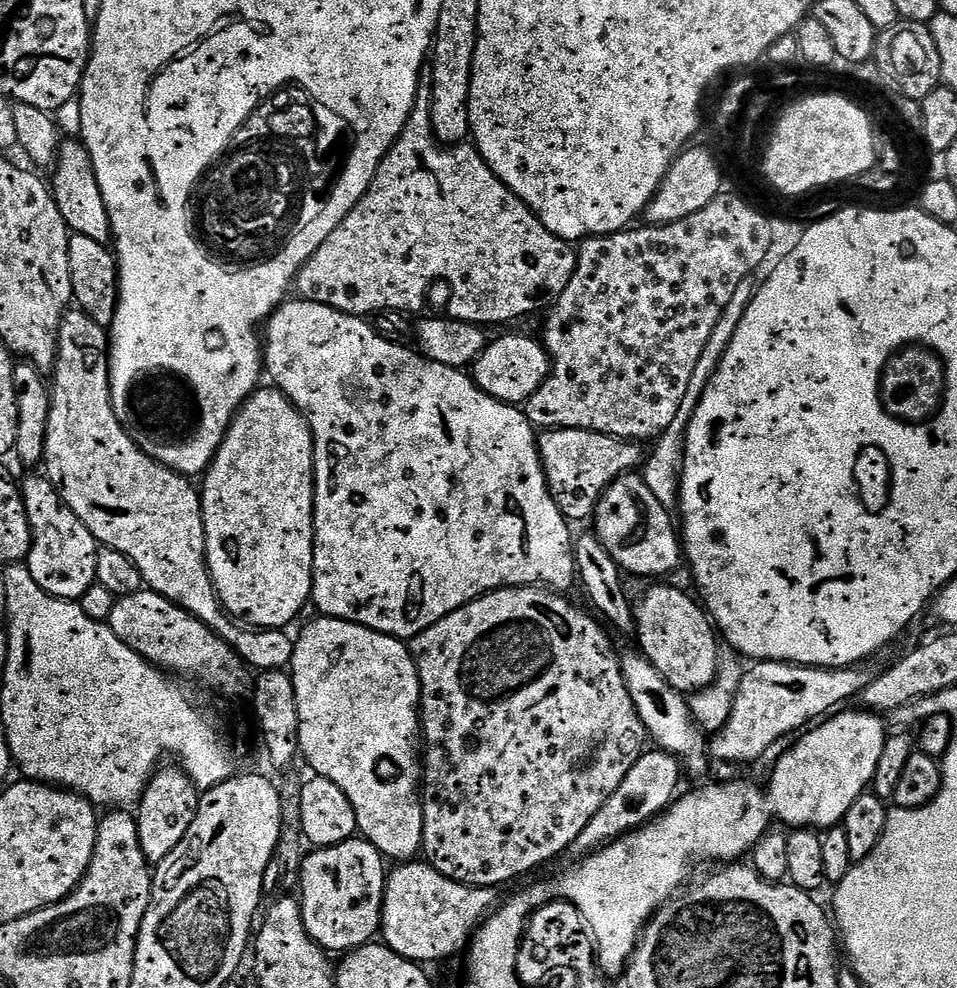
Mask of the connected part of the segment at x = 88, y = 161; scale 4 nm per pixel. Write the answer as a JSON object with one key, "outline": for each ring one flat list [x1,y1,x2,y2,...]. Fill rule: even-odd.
{"outline":[[68,138,61,143,58,163,52,174,52,180,50,179,52,196,56,199,56,205,66,222,69,233,94,238,94,242,99,244,108,244,112,240,110,214,102,202,102,190,98,190,94,162,79,139]]}

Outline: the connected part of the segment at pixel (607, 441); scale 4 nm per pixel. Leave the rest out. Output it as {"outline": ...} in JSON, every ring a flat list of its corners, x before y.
{"outline":[[550,428,539,433,538,443,548,489,558,510,569,522,591,521,608,485,622,475,635,473,642,464,639,443,590,430]]}

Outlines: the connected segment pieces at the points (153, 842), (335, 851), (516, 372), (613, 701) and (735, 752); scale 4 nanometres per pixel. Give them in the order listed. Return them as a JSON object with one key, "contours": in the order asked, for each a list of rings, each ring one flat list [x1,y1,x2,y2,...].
{"contours":[[[157,767,156,771,152,773,152,778,144,787,144,792,141,794,138,807,134,812,142,854,152,866,163,862,166,854,170,854,170,850,174,850,174,846,178,846,178,842,182,842,182,838,186,838,186,834,190,830,190,822,194,822,194,814,198,814,202,795,201,789,196,787,183,767,164,767]],[[363,838,343,840,329,848,316,848,304,857,300,870,298,899,302,910,302,919,310,938,329,954,347,954,353,948,373,943,381,931,383,918,383,900,386,877,385,856]],[[500,336,496,341,487,343,484,352,471,365,470,375,476,381,482,392,490,394,495,400,501,400,503,404,527,405,528,399,546,382,549,372,552,371,552,361,548,359,548,352,544,349,539,339,531,340,528,336]],[[505,586,495,592,487,592,469,604,463,604,446,618,434,622,434,626,411,637,410,651,420,679,420,723,424,747,422,856,434,870,454,882,496,888,534,871,539,864,554,859,559,852,567,853,587,823,594,818,594,814,602,809,604,800,621,786,627,772,638,762,641,752,645,751,644,723,636,712,630,690,624,681,624,671,620,668,621,657,616,656,603,626,595,620,597,617,591,611,588,613,575,608,570,601,560,596,563,595,540,586]],[[762,660,751,667,745,671,740,683,736,708,728,725,719,729,713,735,716,737,710,740,710,752,720,760,756,760,766,755,783,736,799,733,833,710,847,705,844,704,847,700,855,696,857,699,881,674,879,667,811,668,777,660]]]}

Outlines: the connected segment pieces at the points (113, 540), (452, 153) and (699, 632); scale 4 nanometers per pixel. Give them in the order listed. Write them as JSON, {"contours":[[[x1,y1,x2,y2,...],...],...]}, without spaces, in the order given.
{"contours":[[[79,310,64,313,56,351,56,385,53,383,50,388,52,409,44,447,48,479,52,481,60,497,68,503,70,510,89,528,97,542,105,548,113,548,129,556,138,566,145,585,151,591,162,594,178,607,185,608,207,628,218,633,249,669,257,673,287,669,296,649,296,641,291,635,287,636,287,631,241,626,220,605,212,575,208,572,201,493,192,489,193,481,189,477,177,469,176,473,174,469,159,464,156,456,147,456,133,442,127,428,116,417,118,410,112,405,112,387,108,373,109,351,110,336,105,325,94,322,94,318]],[[425,70,420,73,420,85,416,91,416,101,410,118,406,122,402,134,380,163,378,174,374,178,370,190,362,198,362,202,358,202,358,206,354,206,354,210,350,210,350,214,346,214,346,218,338,226,338,230,334,230,334,234,330,234,330,238,326,238,326,242,322,242,322,246,318,246,316,253,300,267,300,273,296,275,294,281,294,288,295,291,300,291,297,293,301,300,318,302,322,306,330,306,334,310,351,316,368,318,378,312,394,311,413,314,412,312,418,311,423,306,424,295,431,290,432,283,435,280,445,280,449,290,452,291,452,301,448,304,448,308,452,312,449,313,455,319,464,324,481,326,508,324,511,320,520,320,523,316,530,315,531,312,542,311,541,313,543,313,545,310,551,309,556,299,562,294,562,290,566,290,566,286,570,286,570,278,576,273,577,255,577,249,569,241,555,236,536,217,535,212,525,204,524,199,513,194,500,181,498,174,494,174,494,170,482,158,482,154,475,146,468,142,455,146,442,146,436,139,436,135,432,133,432,74,431,71]],[[666,582,653,583,656,585,641,598,640,604,638,600,635,605,635,639,640,640,639,651,644,659,652,663,654,670,658,670,658,674,662,674,662,678,666,678,674,690,695,694,716,681,722,655,718,632,711,616,695,599,692,601,680,588,671,588,662,583]]]}

